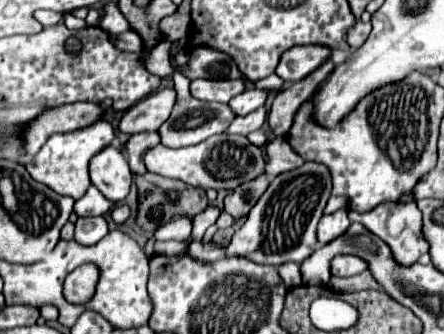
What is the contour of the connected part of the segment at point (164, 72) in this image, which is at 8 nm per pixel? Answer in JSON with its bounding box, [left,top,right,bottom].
[145,40,173,76]

